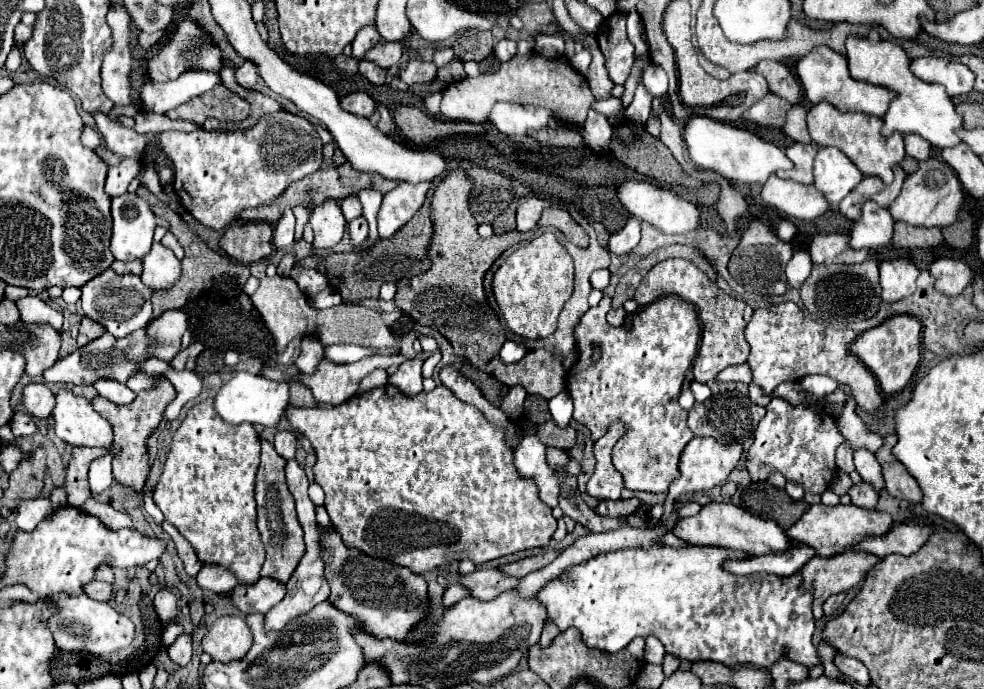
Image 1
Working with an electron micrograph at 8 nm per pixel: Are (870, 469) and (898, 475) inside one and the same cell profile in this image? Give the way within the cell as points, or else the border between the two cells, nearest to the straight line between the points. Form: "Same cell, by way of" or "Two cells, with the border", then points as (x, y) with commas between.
Two cells, with the border (875, 453), (875, 457), (879, 460), (879, 463), (884, 468), (885, 492)

